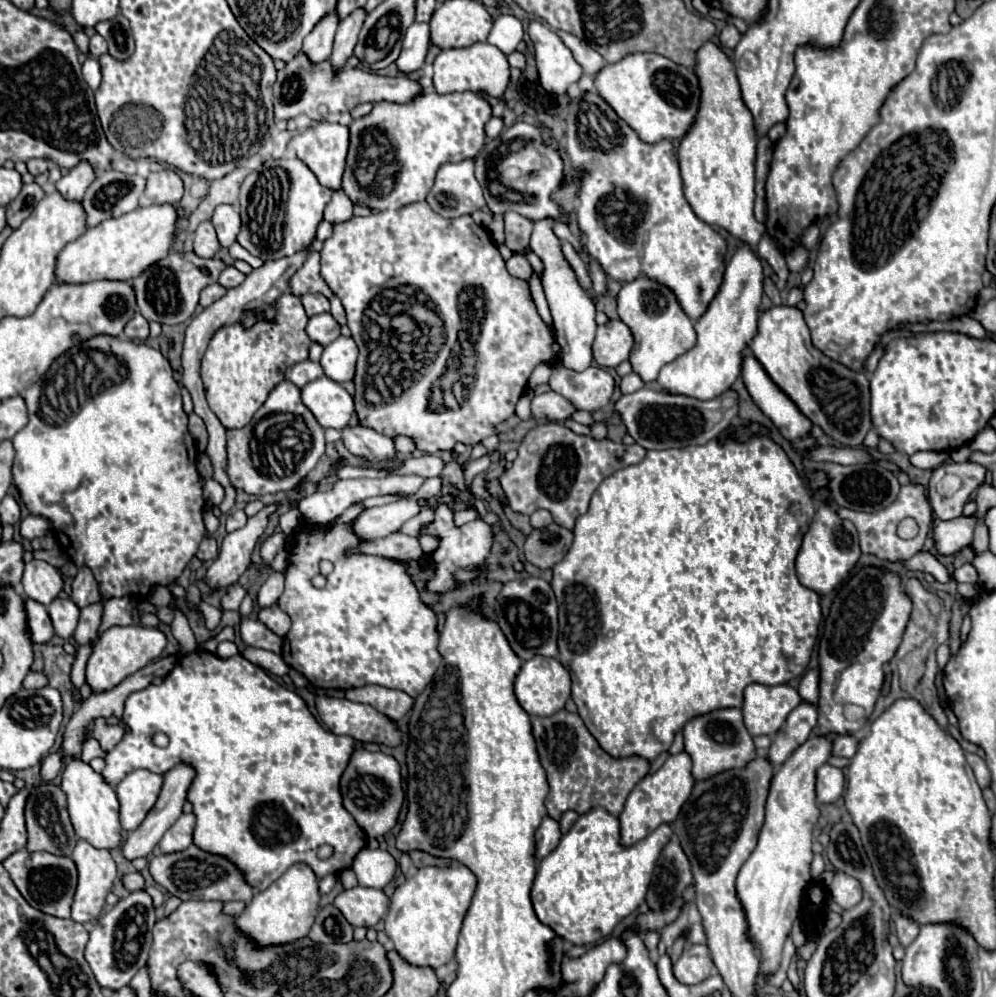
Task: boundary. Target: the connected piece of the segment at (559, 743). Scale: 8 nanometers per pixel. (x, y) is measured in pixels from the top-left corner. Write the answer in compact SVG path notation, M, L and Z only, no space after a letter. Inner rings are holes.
M561 710L549 718L531 716L531 724L539 762L549 782L549 796L545 800L547 814L553 820L559 820L567 810L587 814L593 808L603 808L611 816L619 816L623 812L629 792L647 774L649 760L639 756L621 760L611 758L589 734L579 714L571 714L567 710Z

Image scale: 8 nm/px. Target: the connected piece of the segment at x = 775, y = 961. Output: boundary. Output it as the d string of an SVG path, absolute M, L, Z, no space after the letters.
M837 734L811 736L777 768L771 778L765 802L765 824L759 834L757 848L741 866L737 876L737 896L745 908L751 938L759 944L761 976L775 972L781 964L781 950L787 934L801 912L801 904L811 878L811 838L819 818L815 798L817 768L831 758L831 746Z

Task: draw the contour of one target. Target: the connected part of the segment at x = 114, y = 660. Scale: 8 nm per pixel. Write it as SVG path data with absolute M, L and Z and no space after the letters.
M135 624L109 628L101 636L101 640L97 642L97 646L93 648L93 652L87 660L85 676L87 676L89 688L93 690L93 694L107 692L107 690L115 688L121 680L125 680L127 676L131 676L139 668L143 668L149 662L153 662L155 658L159 658L163 648L165 648L165 634L155 630L155 628L141 628Z

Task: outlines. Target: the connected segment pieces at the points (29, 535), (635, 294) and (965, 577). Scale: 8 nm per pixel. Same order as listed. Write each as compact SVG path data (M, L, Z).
M29 514L29 516L21 522L21 536L23 536L25 540L41 538L41 536L45 536L49 530L51 530L49 522L47 522L45 518L41 518L41 516L31 516L31 514Z
M639 276L637 280L623 284L617 296L617 306L619 318L629 326L635 340L629 354L629 362L633 366L633 372L639 374L645 384L657 382L659 370L665 364L673 362L677 356L691 350L697 342L693 322L681 310L675 294L671 294L671 290L659 286L657 282L647 280L645 276Z
M965 564L963 568L955 570L953 576L957 582L977 582L977 570L971 564Z

